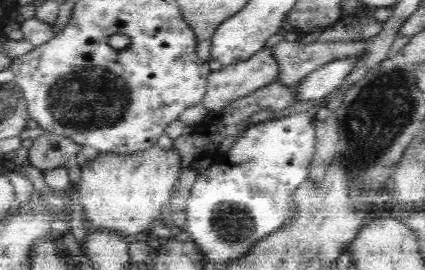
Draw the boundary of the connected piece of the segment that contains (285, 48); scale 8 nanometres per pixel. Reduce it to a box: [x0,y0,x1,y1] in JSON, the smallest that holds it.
[271,40,366,84]

